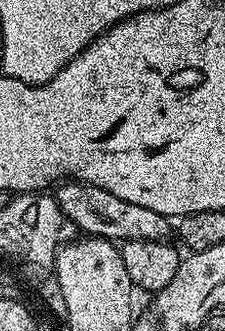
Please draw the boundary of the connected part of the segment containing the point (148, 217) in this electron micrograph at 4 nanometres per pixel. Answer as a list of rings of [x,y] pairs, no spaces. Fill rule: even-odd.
[[[65,180],[55,187],[54,197],[77,231],[93,238],[107,238],[109,242],[123,244],[130,240],[167,239],[169,219],[163,214],[153,212],[151,208],[141,208],[138,204],[130,204],[130,200],[118,200],[106,188],[98,188],[94,184]]]

